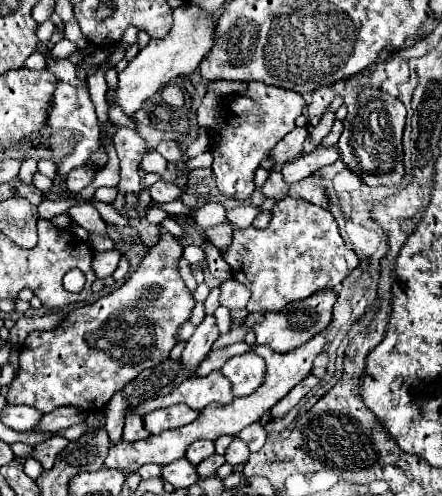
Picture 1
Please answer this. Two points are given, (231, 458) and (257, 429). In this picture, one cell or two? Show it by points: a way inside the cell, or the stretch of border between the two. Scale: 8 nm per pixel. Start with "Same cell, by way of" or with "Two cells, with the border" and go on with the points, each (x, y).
Two cells, with the border (236, 436), (238, 437), (238, 439), (241, 439), (244, 443), (246, 443), (251, 452)

